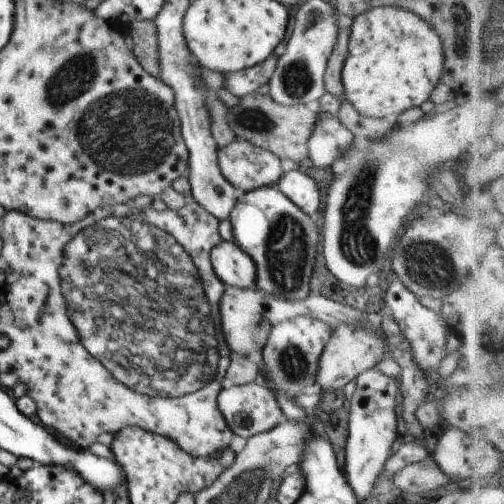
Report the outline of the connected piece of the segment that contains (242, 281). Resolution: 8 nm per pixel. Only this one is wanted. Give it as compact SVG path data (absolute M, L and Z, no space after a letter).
M222 241L211 250L211 263L216 276L225 284L241 289L257 288L254 259L236 243Z

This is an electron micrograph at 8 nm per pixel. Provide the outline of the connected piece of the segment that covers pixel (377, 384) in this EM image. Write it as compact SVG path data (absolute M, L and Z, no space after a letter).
M368 369L356 377L356 390L351 398L350 430L346 442L345 476L359 502L375 494L374 488L386 461L391 457L392 444L398 435L396 427L396 379L378 369Z

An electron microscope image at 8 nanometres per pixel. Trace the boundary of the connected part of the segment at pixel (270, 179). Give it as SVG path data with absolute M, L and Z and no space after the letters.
M238 138L219 147L217 159L224 178L245 193L276 185L288 166L273 152Z

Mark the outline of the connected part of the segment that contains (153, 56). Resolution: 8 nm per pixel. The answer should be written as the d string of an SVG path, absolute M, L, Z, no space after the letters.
M134 21L129 24L129 43L132 52L151 75L160 74L159 46L157 28L154 21Z

